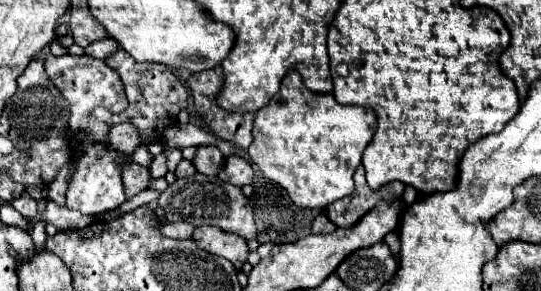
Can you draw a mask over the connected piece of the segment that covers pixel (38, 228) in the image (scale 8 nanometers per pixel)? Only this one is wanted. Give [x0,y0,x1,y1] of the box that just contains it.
[31,222,45,250]

